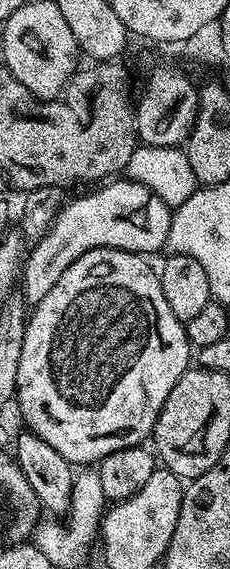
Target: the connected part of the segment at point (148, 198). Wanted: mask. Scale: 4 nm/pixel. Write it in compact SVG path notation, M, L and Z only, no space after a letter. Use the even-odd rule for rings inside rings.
M115 178L96 188L99 189L88 196L79 196L68 204L66 201L50 221L51 229L32 248L30 245L21 277L21 292L28 301L38 302L45 298L45 294L57 286L57 278L89 250L120 248L126 252L148 254L166 245L172 209L157 198L157 194L130 178Z

